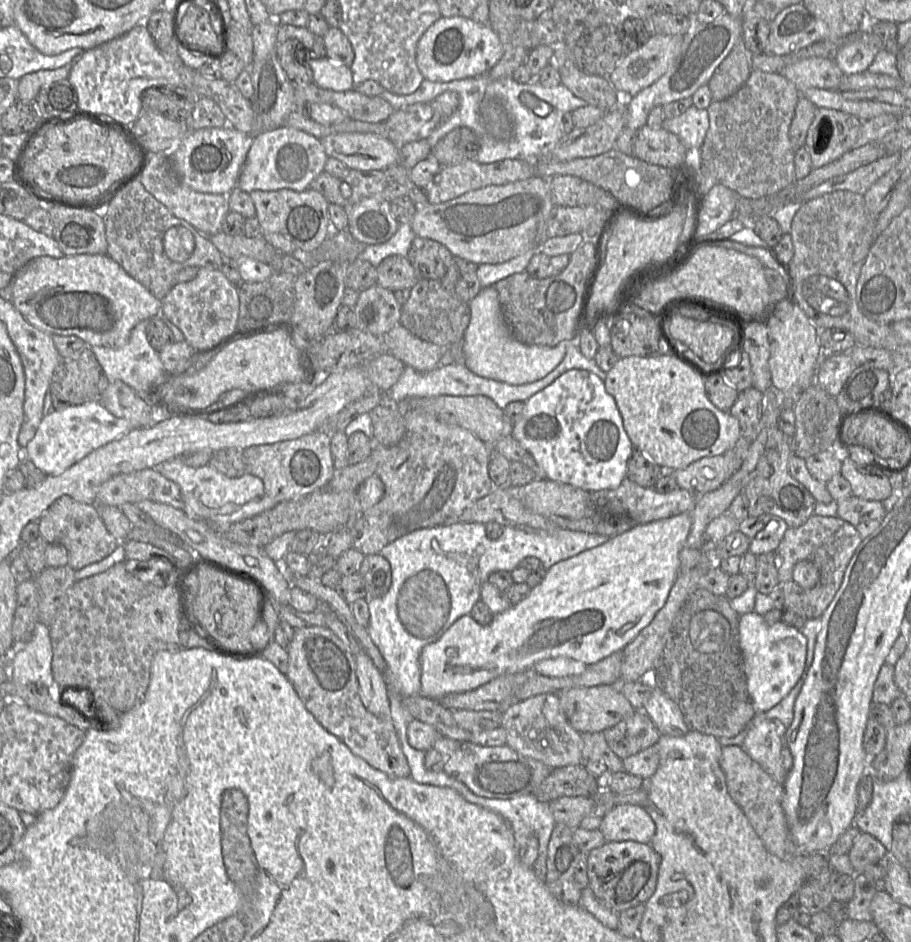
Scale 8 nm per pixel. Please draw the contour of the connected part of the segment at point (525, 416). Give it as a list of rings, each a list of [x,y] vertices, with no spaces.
[[[580,369],[562,373],[550,385],[527,399],[518,419],[513,422],[512,437],[533,456],[546,479],[588,492],[618,488],[626,477],[627,462],[633,452],[621,414],[614,398],[605,390],[604,381]]]

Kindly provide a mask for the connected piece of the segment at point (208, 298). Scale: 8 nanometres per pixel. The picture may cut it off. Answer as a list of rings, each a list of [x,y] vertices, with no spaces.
[[[200,267],[193,280],[177,283],[170,289],[162,300],[162,314],[181,330],[185,341],[194,349],[208,347],[237,327],[238,287],[220,270]]]

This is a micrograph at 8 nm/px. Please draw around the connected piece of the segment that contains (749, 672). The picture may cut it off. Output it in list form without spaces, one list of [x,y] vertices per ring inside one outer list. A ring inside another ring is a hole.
[[[755,611],[740,615],[740,648],[744,660],[747,689],[756,714],[763,714],[786,697],[800,679],[806,662],[807,638],[781,620],[768,624]]]

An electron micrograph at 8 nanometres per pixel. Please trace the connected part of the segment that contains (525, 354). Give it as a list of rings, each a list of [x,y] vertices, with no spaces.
[[[493,286],[482,288],[468,306],[470,321],[462,341],[463,364],[475,375],[511,385],[528,384],[544,378],[563,360],[568,340],[548,347],[526,345],[513,336]]]

